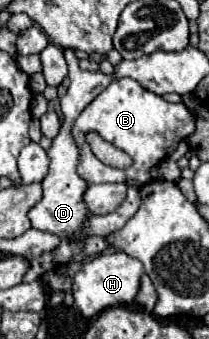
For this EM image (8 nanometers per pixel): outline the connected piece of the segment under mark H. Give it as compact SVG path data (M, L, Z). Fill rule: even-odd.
M113 253L113 255L101 255L81 267L81 271L73 277L73 297L75 307L85 319L97 317L101 311L117 305L129 305L135 301L143 277L143 265L129 257L127 253Z

